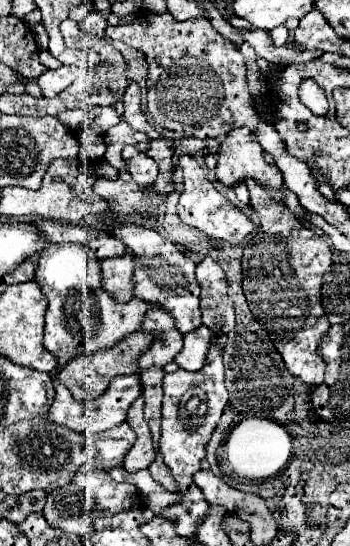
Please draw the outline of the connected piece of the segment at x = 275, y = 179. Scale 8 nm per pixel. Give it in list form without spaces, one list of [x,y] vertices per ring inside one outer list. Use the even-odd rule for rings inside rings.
[[[235,128],[219,148],[215,174],[223,186],[237,186],[245,180],[255,180],[265,188],[281,190],[283,176],[277,168],[265,164],[263,148],[255,142],[251,130]]]

